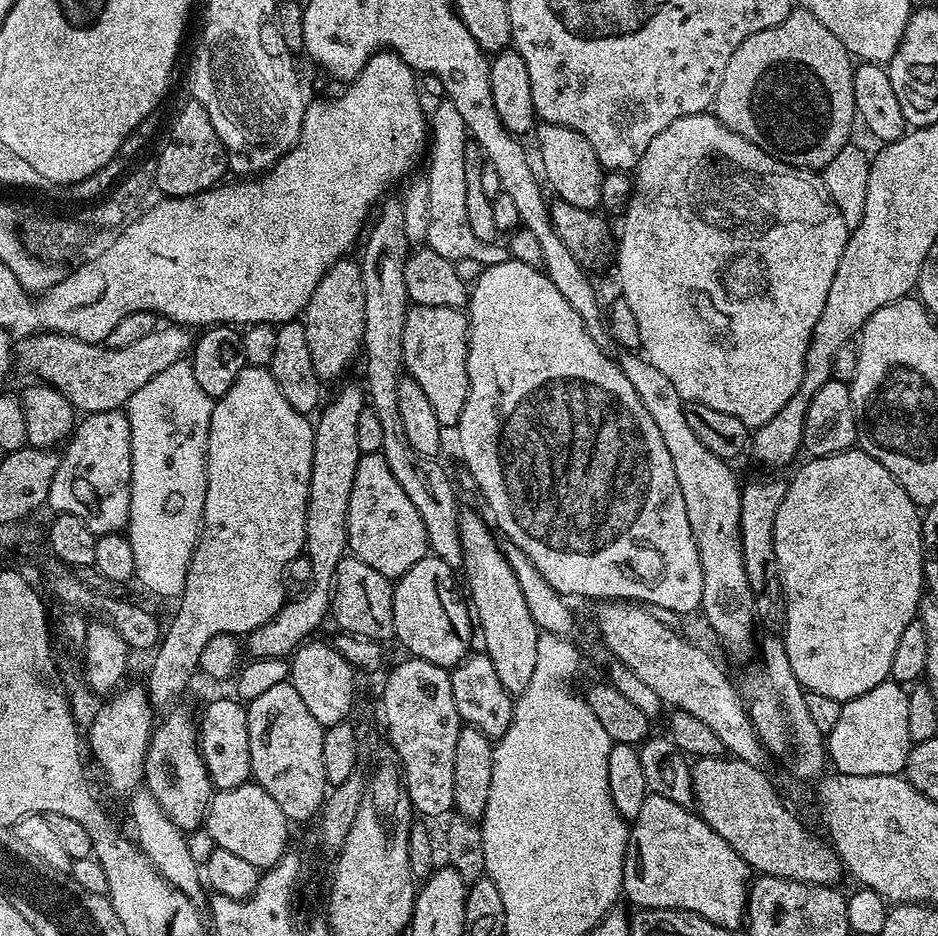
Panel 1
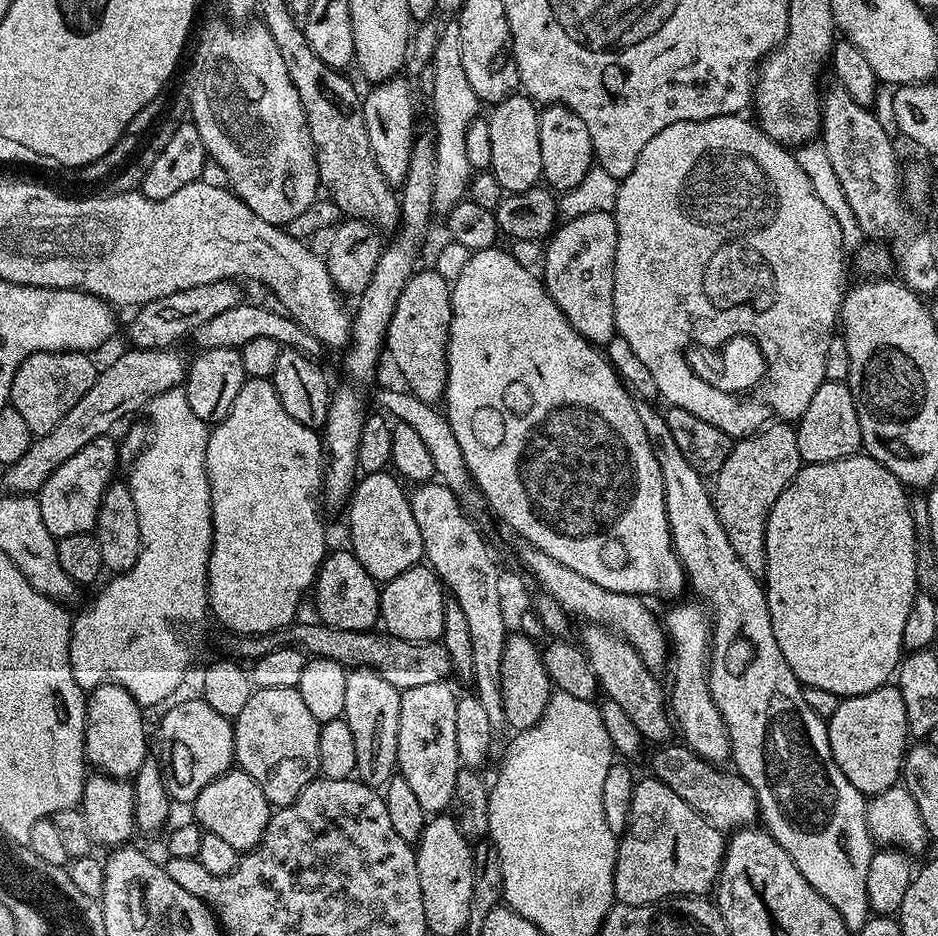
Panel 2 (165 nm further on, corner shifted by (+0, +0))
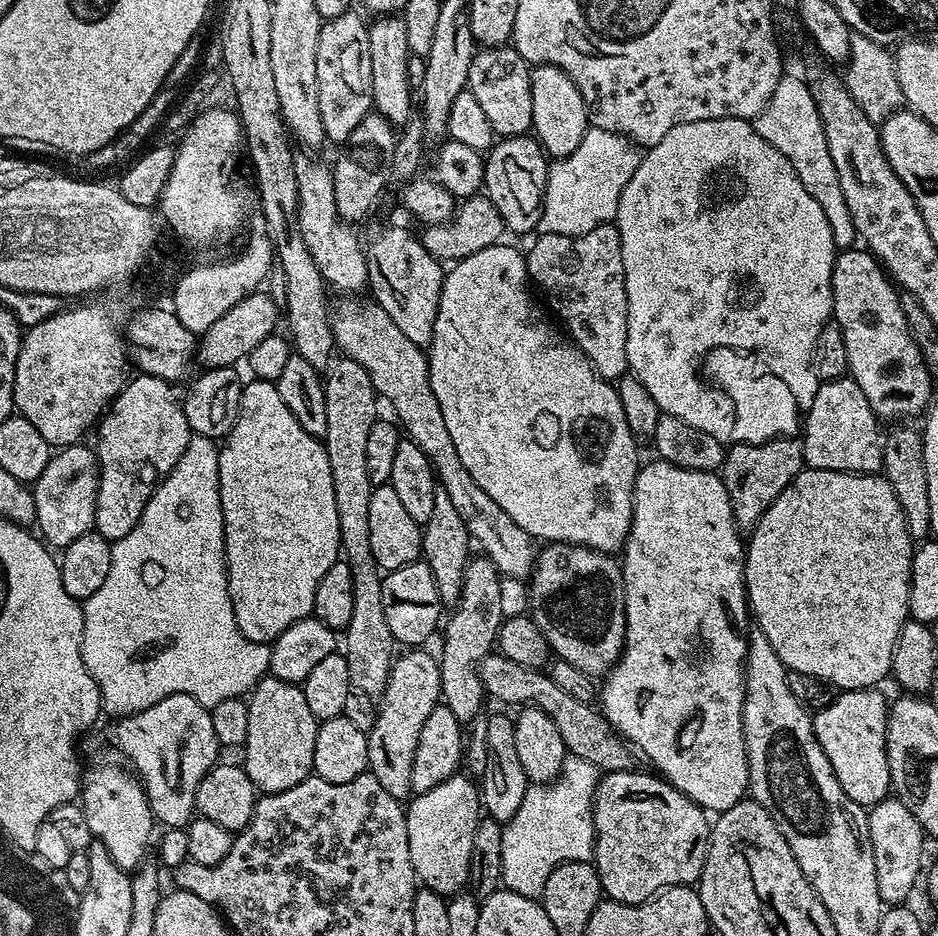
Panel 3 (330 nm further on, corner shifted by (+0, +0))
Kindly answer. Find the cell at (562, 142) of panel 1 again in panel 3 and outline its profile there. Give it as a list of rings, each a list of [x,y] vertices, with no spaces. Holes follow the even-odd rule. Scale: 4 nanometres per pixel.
[[[538,64],[531,69],[530,98],[532,99],[531,131],[549,157],[574,154],[578,142],[588,133],[588,111],[578,86],[560,68],[552,64]]]

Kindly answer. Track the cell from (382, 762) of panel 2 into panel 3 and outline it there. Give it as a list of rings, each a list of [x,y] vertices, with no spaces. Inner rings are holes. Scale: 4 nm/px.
[[[343,354],[329,356],[322,379],[326,402],[326,434],[322,443],[334,478],[342,556],[354,578],[354,614],[350,614],[350,622],[342,636],[342,655],[350,670],[353,689],[364,696],[379,698],[386,690],[392,669],[394,641],[390,626],[386,626],[386,610],[382,610],[382,572],[374,562],[374,550],[370,550],[370,494],[374,485],[366,475],[366,438],[370,426],[378,419],[378,393],[366,369]]]

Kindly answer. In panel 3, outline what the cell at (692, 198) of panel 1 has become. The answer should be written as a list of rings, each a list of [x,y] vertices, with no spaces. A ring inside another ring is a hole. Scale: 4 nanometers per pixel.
[[[714,118],[702,122],[686,122],[682,126],[674,126],[662,142],[647,149],[640,157],[638,170],[634,170],[634,178],[626,182],[626,190],[622,190],[622,198],[618,202],[614,221],[620,231],[622,242],[622,270],[626,282],[626,358],[631,375],[637,376],[646,386],[650,398],[658,402],[661,413],[682,418],[690,426],[698,430],[706,430],[710,438],[728,436],[728,428],[732,428],[732,420],[728,420],[728,408],[724,408],[724,396],[720,392],[708,392],[700,380],[696,380],[696,360],[700,360],[700,352],[708,352],[712,344],[738,344],[736,340],[744,338],[742,334],[750,334],[750,338],[768,338],[768,361],[782,362],[814,362],[818,334],[824,324],[829,323],[832,316],[832,264],[838,251],[834,238],[830,234],[830,222],[826,222],[826,214],[822,214],[822,206],[810,198],[806,186],[802,186],[802,178],[794,174],[794,166],[786,162],[786,158],[762,134],[758,134],[755,123],[738,118]]]

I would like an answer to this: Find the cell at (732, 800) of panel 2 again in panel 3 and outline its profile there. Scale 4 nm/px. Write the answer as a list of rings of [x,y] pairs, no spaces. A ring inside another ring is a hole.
[[[489,654],[480,663],[480,681],[491,699],[493,696],[504,704],[531,706],[550,714],[550,722],[558,726],[565,749],[573,756],[586,758],[586,762],[595,764],[601,773],[627,772],[633,767],[633,749],[604,717],[603,711],[596,709],[595,712],[592,704],[566,694],[566,690],[562,690],[562,686],[558,686],[558,682],[554,682],[547,671],[510,662],[510,658],[499,654]]]

